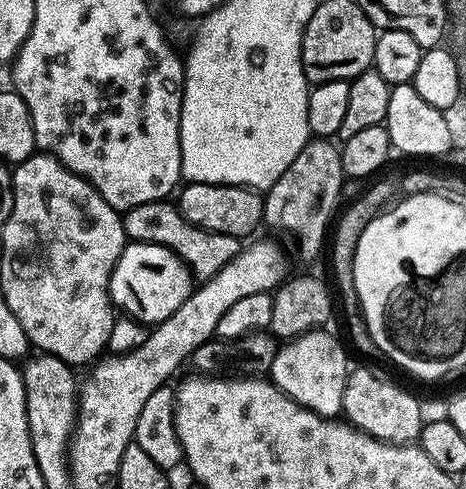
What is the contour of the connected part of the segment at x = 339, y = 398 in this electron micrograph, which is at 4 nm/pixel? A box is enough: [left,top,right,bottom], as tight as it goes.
[269,329,348,417]

